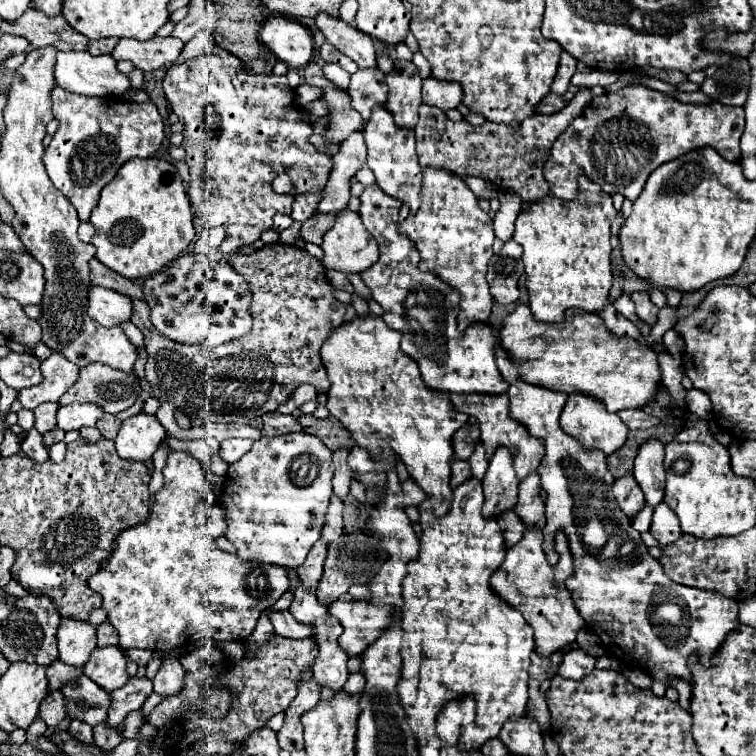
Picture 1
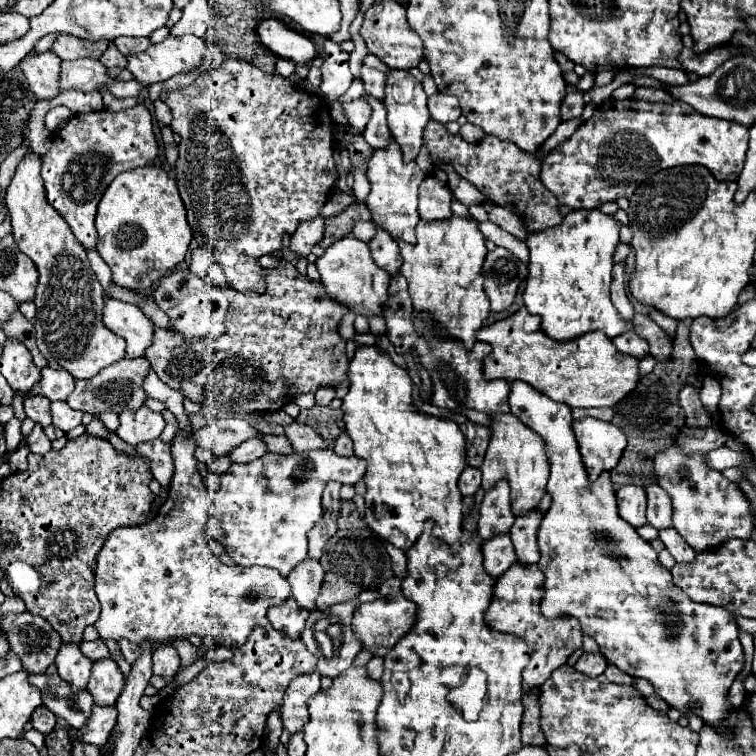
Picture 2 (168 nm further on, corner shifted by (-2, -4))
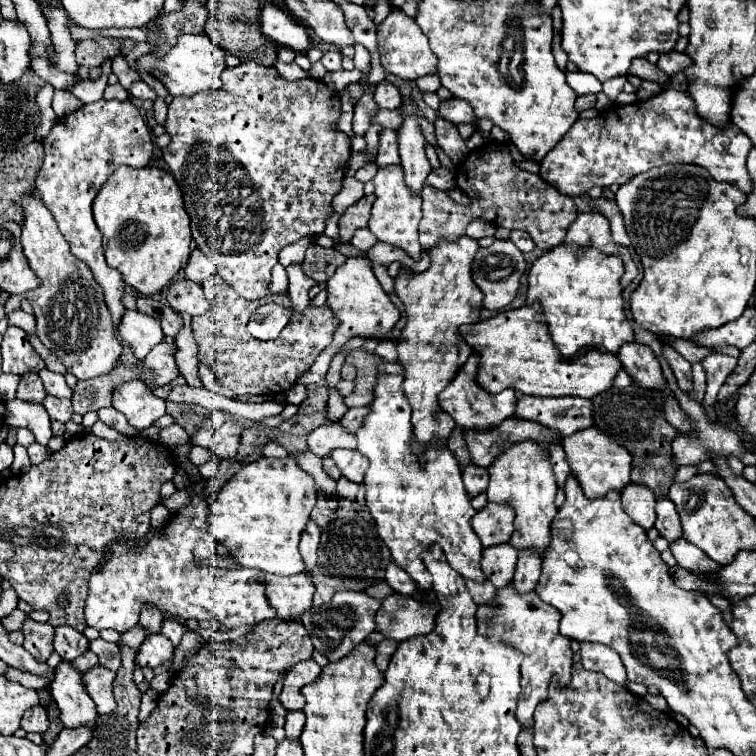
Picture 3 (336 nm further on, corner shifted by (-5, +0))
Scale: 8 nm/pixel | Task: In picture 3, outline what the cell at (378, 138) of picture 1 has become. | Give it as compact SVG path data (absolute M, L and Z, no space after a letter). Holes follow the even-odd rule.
M400 165L380 167L378 173L374 175L372 183L374 183L376 201L372 205L372 217L368 221L368 229L378 237L378 241L392 243L392 245L404 249L410 257L420 259L422 247L418 243L418 223L422 219L422 197L406 185L404 171Z

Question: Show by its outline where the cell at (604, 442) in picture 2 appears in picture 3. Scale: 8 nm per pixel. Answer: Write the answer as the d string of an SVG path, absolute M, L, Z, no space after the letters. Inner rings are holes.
M596 425L588 427L588 429L580 429L580 431L564 437L562 445L568 455L570 469L574 471L574 475L578 475L578 481L582 483L584 495L588 499L598 499L600 495L606 495L606 491L610 491L610 489L620 491L622 487L626 487L630 483L630 463L632 463L630 453L622 445L614 443Z

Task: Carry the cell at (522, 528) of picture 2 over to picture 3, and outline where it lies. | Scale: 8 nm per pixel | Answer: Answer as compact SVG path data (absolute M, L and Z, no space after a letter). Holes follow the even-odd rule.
M520 549L518 565L516 565L516 573L514 573L514 587L520 593L532 591L536 587L538 577L540 577L540 565L542 565L542 559L540 559L538 551Z

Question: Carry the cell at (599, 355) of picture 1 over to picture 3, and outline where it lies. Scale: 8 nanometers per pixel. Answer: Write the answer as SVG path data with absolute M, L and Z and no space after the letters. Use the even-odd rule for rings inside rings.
M538 301L520 309L498 313L486 321L464 325L460 335L474 351L480 353L476 379L488 393L500 393L510 387L524 395L536 397L570 395L592 399L608 391L616 379L616 373L622 369L616 353L602 347L586 347L570 359L558 355L558 349L550 343L550 335L546 335L546 319Z

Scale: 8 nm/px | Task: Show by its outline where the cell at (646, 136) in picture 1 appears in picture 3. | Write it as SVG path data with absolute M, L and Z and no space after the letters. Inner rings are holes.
M664 89L659 95L632 105L610 105L594 119L578 119L562 141L542 159L540 177L562 195L578 197L592 187L622 185L628 179L668 163L694 163L706 167L716 181L726 181L750 191L746 157L752 139L734 123L716 127L696 115L687 92Z

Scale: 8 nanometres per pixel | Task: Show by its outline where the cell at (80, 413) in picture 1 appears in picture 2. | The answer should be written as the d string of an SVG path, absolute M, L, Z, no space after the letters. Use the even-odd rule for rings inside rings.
M55 401L51 403L51 417L53 417L53 425L59 427L63 433L71 431L73 427L81 425L81 411L73 411L65 401Z

